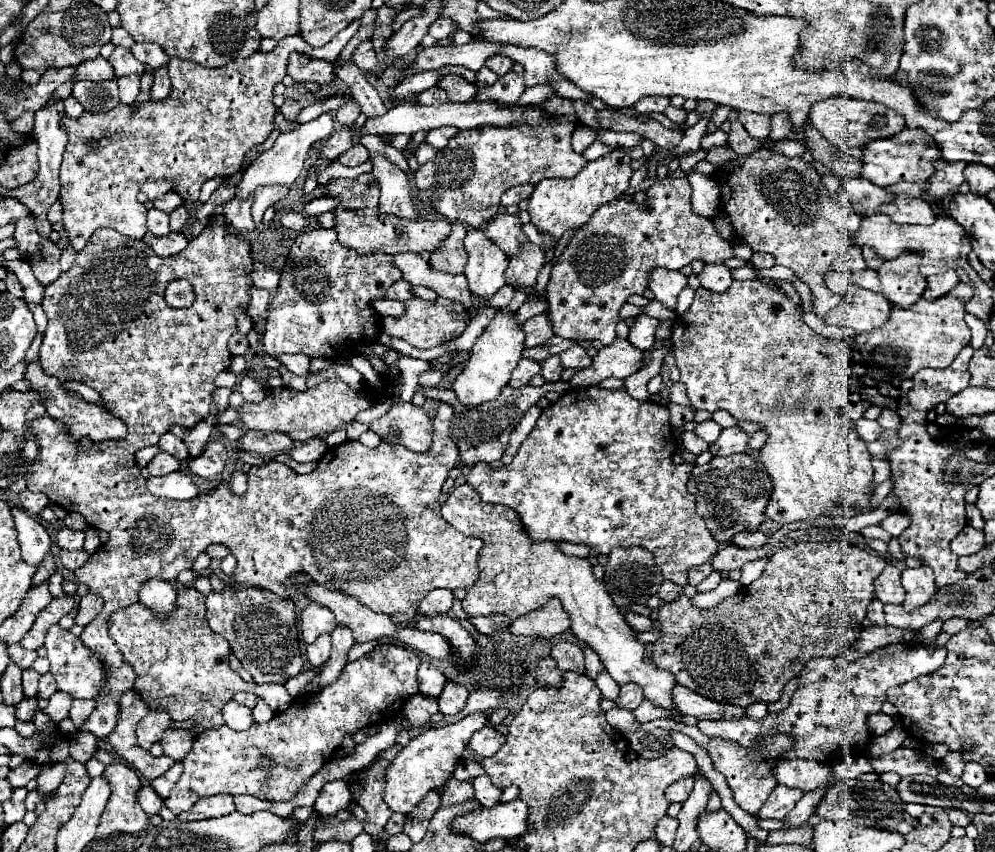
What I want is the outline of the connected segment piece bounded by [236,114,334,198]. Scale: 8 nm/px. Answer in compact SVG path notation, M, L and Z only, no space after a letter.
M322 114L316 120L308 122L308 124L300 124L296 130L280 134L278 140L274 142L274 146L270 150L264 150L242 174L240 182L236 184L236 196L238 198L254 198L256 188L268 186L268 184L278 184L278 186L290 186L302 172L306 156L310 152L310 148L322 140L326 140L334 130L334 120L330 114Z

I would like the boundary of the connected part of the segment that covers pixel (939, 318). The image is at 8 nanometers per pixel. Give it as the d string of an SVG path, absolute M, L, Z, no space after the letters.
M960 282L954 290L950 290L950 294L936 298L934 302L920 298L914 306L910 306L906 310L894 306L890 320L884 326L880 326L878 330L872 330L872 342L868 346L858 346L858 350L864 358L864 364L876 368L878 374L880 374L880 370L890 370L900 380L912 378L912 374L916 374L922 368L946 368L946 366L950 366L952 360L958 356L958 352L970 342L970 328L964 322L964 314L966 314L964 306L972 296L974 296L972 286Z

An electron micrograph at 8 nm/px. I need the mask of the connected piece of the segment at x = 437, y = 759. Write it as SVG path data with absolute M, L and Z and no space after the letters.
M478 710L478 712L464 716L462 720L454 722L454 724L446 724L442 728L420 730L420 734L416 738L412 738L410 744L398 752L398 756L386 770L386 784L388 784L386 792L384 792L386 804L394 812L408 814L424 798L426 792L442 788L446 784L448 776L454 772L456 762L462 758L462 752L468 746L470 736L476 730L484 728L486 722L488 722L488 712Z

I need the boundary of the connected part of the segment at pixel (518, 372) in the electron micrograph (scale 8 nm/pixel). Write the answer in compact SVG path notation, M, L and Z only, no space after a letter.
M526 358L520 360L518 366L516 366L514 372L512 372L510 386L512 386L512 388L522 388L522 386L526 386L532 376L540 374L540 370L542 370L542 368L540 368L540 362L536 362L536 360L526 360Z

